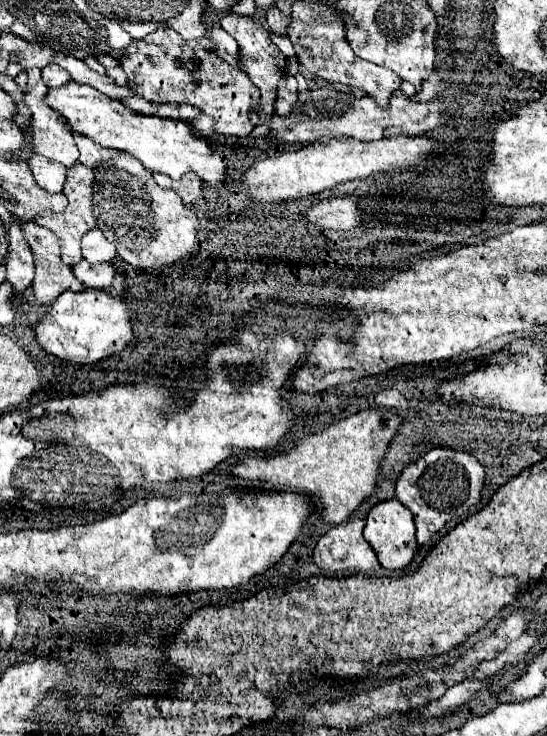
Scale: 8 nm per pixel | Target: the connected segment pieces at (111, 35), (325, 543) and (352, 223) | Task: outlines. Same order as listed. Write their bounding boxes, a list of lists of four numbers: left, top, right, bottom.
[[101,19,132,50],[313,519,381,573],[303,199,361,229]]

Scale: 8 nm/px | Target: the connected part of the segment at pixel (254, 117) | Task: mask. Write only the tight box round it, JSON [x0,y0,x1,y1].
[221,13,285,127]

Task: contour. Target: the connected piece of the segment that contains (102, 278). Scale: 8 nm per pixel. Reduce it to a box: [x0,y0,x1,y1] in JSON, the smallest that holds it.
[73,261,115,289]

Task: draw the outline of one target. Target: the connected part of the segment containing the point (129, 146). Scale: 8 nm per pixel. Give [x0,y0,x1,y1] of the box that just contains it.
[43,81,227,187]

